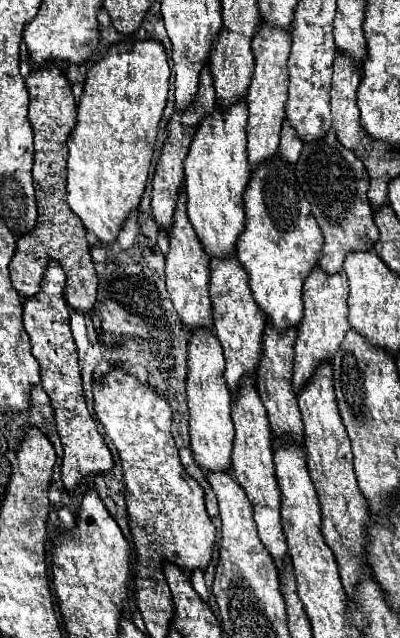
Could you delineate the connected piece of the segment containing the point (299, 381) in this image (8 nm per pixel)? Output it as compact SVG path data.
M316 265L312 269L312 273L306 277L306 281L304 281L304 317L298 325L298 337L296 337L296 347L294 347L296 359L294 359L292 385L296 391L310 379L310 375L322 361L330 359L338 351L346 331L350 329L346 299L348 299L348 279L346 279L344 271L328 275L320 269L320 265Z

